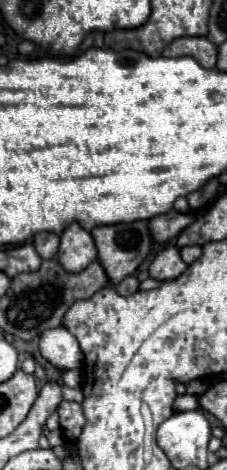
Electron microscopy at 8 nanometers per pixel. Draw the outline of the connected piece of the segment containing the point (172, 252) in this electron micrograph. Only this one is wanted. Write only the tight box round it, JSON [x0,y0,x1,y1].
[150,246,186,280]

